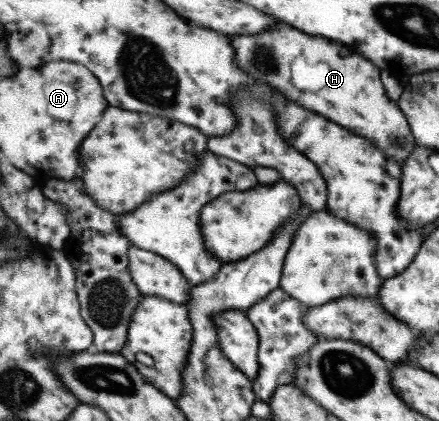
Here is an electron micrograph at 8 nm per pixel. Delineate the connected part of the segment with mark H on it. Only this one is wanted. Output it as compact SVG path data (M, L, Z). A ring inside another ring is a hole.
M283 24L277 30L267 30L263 34L235 36L233 46L237 50L237 62L253 78L265 78L263 82L269 82L273 88L287 94L293 102L297 102L313 112L325 114L333 122L351 130L353 134L371 140L389 158L397 158L399 162L404 162L418 148L418 142L412 133L408 118L398 103L388 95L382 81L382 69L370 62L357 47L343 43L337 44L330 38L309 36L309 34L305 34L305 31L293 28L289 24Z

